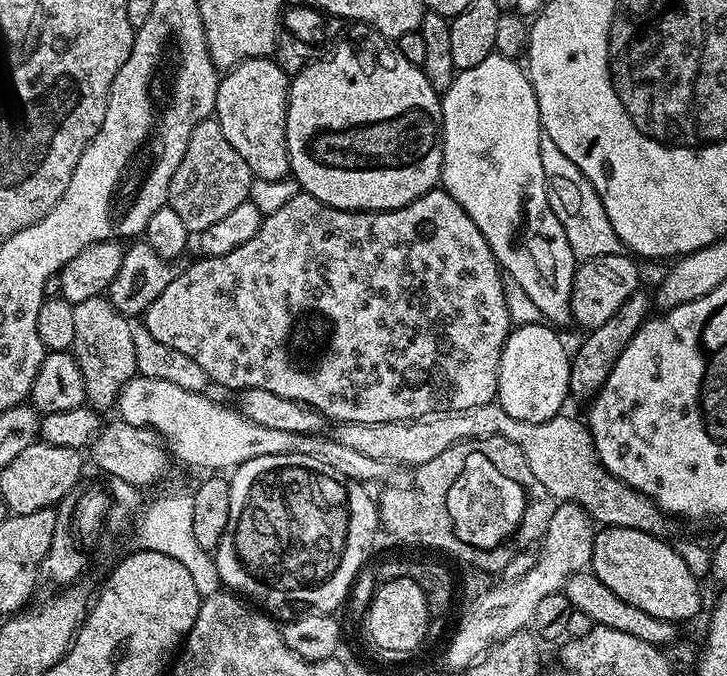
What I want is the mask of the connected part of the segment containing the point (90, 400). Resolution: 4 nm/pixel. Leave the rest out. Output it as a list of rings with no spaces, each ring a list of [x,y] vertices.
[[[103,296],[86,298],[86,302],[72,305],[74,310],[74,342],[70,349],[75,356],[82,382],[84,383],[84,399],[91,407],[105,410],[117,403],[120,391],[125,384],[137,375],[134,358],[134,338],[129,317],[123,316]]]

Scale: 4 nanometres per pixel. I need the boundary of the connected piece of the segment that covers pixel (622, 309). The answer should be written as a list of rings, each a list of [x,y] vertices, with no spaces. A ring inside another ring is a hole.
[[[638,290],[625,304],[618,306],[616,313],[606,322],[602,322],[602,326],[591,329],[585,335],[588,337],[581,342],[580,349],[577,352],[573,351],[570,356],[572,365],[570,366],[568,395],[573,401],[576,399],[590,402],[600,393],[606,378],[610,378],[610,370],[614,370],[616,360],[622,354],[622,350],[632,341],[640,325],[649,319],[648,307],[651,309],[653,304],[653,297],[649,293],[647,296],[644,290]]]

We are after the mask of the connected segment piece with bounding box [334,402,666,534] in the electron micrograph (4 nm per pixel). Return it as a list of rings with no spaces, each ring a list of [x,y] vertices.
[[[498,402],[474,406],[461,412],[434,412],[418,420],[398,422],[343,422],[335,425],[334,439],[350,446],[369,458],[389,460],[395,466],[412,464],[419,466],[438,458],[442,450],[464,440],[483,440],[490,436],[504,436],[522,450],[534,478],[546,486],[553,501],[576,504],[583,508],[600,526],[614,528],[637,528],[653,534],[663,533],[665,513],[652,497],[612,476],[600,464],[596,448],[592,445],[592,434],[583,423],[569,414],[561,414],[546,422],[522,422],[510,418]]]

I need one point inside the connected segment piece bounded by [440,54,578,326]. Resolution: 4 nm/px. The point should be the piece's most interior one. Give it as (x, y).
(492, 166)

